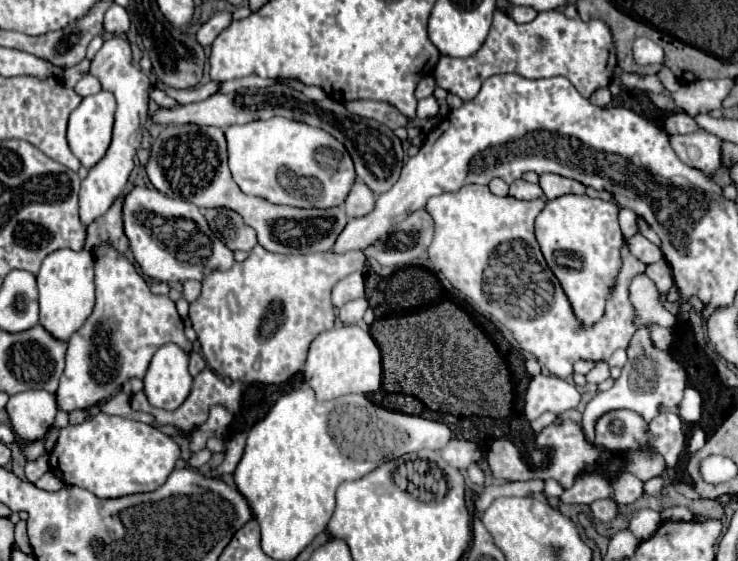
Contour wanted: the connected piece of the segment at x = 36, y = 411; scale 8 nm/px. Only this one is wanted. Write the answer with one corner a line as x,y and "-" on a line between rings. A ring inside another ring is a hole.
25,390
13,394
5,410
21,440
39,440
53,424
57,400
47,390

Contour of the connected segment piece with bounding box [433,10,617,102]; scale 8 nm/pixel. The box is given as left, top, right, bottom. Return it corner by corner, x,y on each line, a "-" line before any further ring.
497,10
481,50
469,58
441,56
433,76
437,86
457,94
463,102
473,100
481,84
495,74
519,74
531,80
565,76
579,90
579,94
589,98
597,88
611,84
615,68
615,46
611,40
611,30
603,20
583,22
581,18
565,18
565,14
559,10
547,10
539,12
535,22
517,24
511,16

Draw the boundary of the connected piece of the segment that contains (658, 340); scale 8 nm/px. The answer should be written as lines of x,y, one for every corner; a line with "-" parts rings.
649,324
647,326
649,334
651,334
651,342
653,346
657,346
659,350
669,350
673,344
673,330
669,328
661,328
657,324

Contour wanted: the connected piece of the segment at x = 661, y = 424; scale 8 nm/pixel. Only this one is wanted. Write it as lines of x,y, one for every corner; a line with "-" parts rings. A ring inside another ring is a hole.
661,412
651,420
651,432
655,434
655,448
665,458
667,468
675,468
679,456
685,450
683,422
675,412

